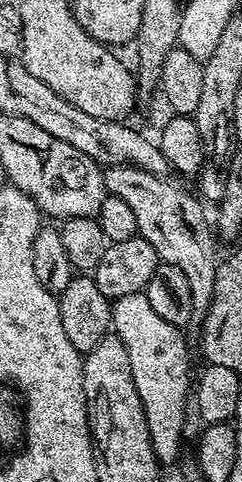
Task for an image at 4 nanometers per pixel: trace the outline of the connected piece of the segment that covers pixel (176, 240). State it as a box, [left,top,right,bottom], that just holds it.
[103,166,219,334]

